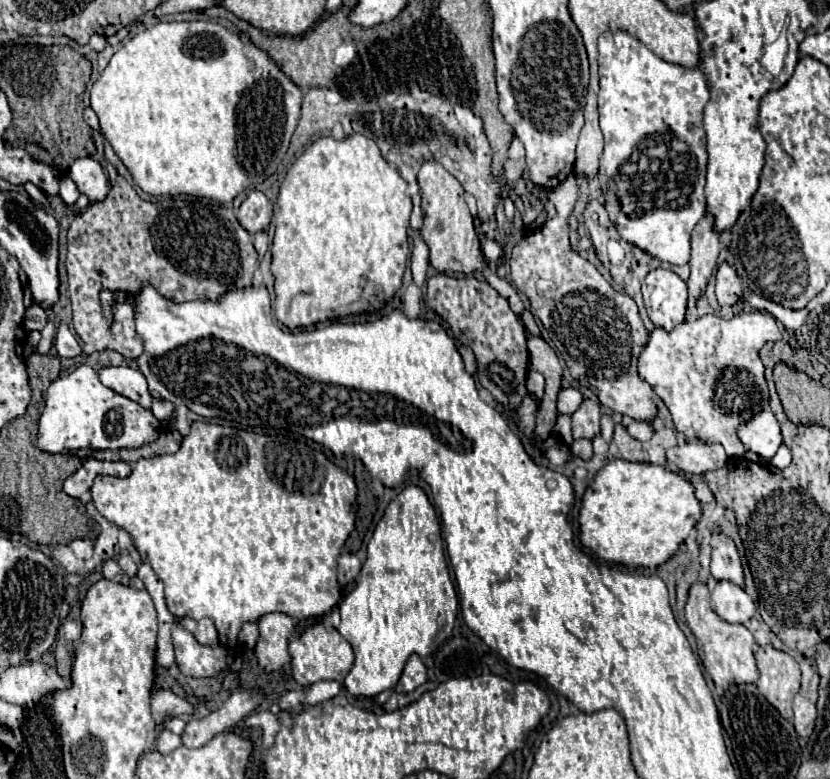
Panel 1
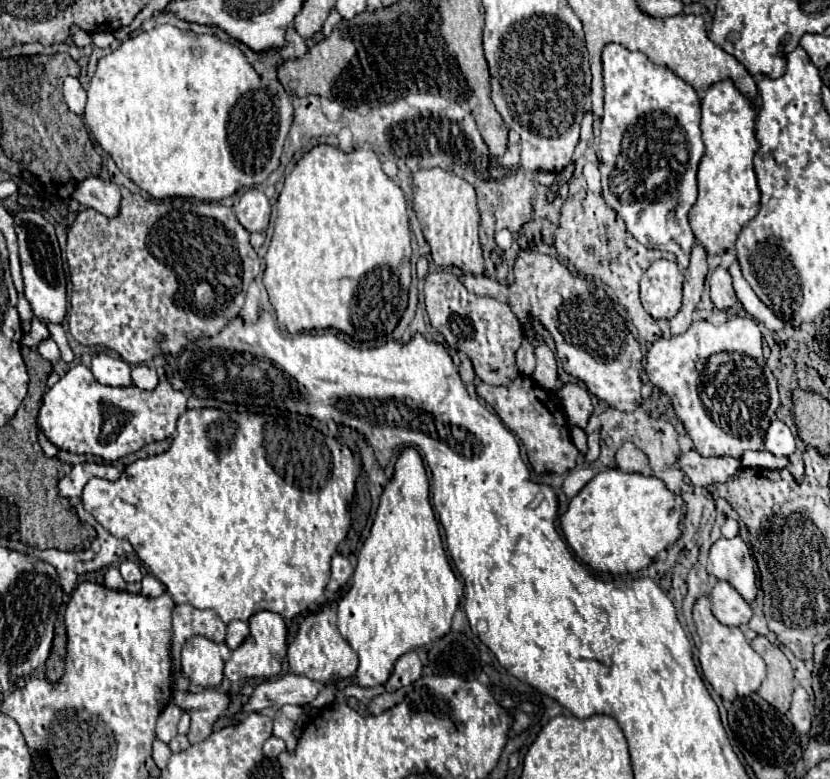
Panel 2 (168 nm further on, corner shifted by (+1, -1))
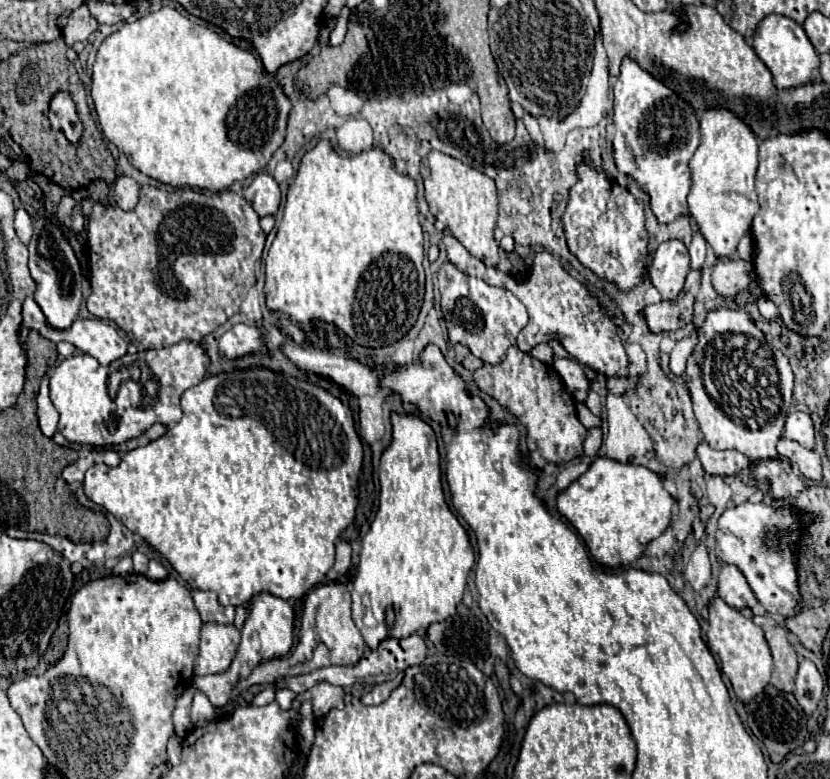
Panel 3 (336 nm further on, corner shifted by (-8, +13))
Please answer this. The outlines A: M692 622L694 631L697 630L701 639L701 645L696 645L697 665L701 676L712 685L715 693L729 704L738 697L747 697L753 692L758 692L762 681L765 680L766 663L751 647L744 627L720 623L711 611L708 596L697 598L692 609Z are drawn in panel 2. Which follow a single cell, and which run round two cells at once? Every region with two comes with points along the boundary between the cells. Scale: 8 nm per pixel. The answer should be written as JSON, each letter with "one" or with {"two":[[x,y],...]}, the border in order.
{"A":"one"}

